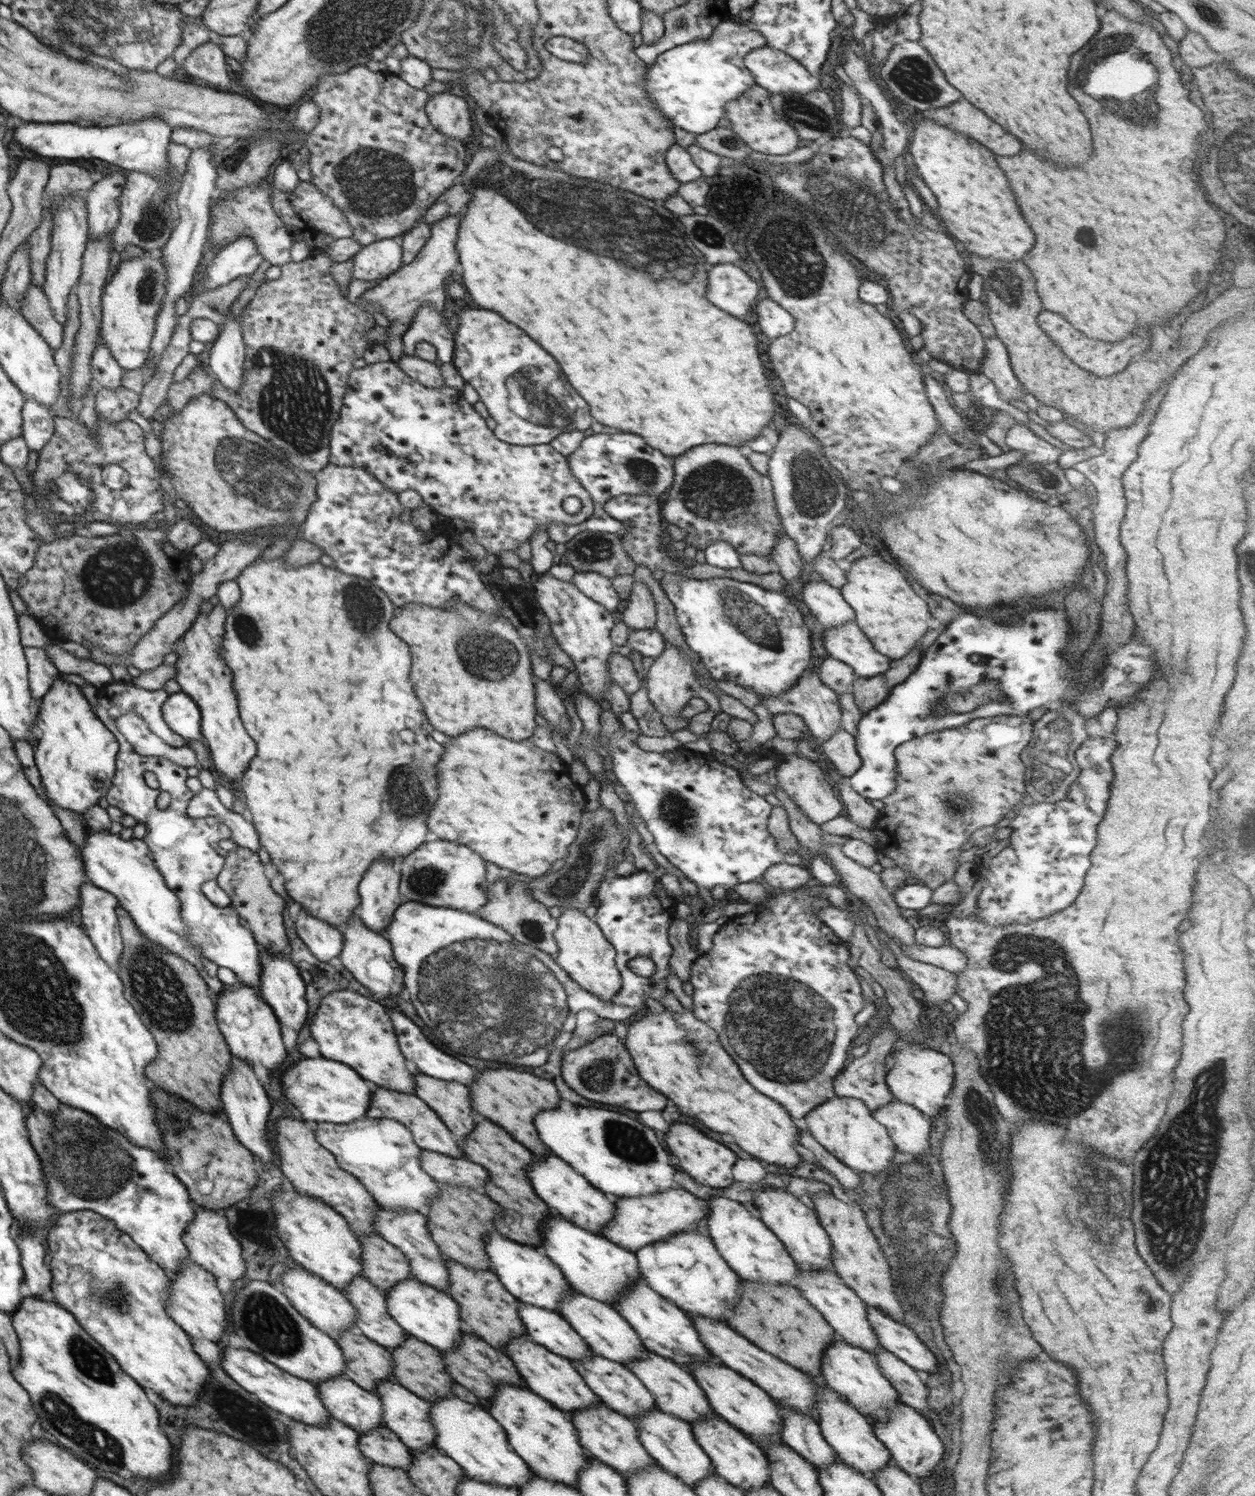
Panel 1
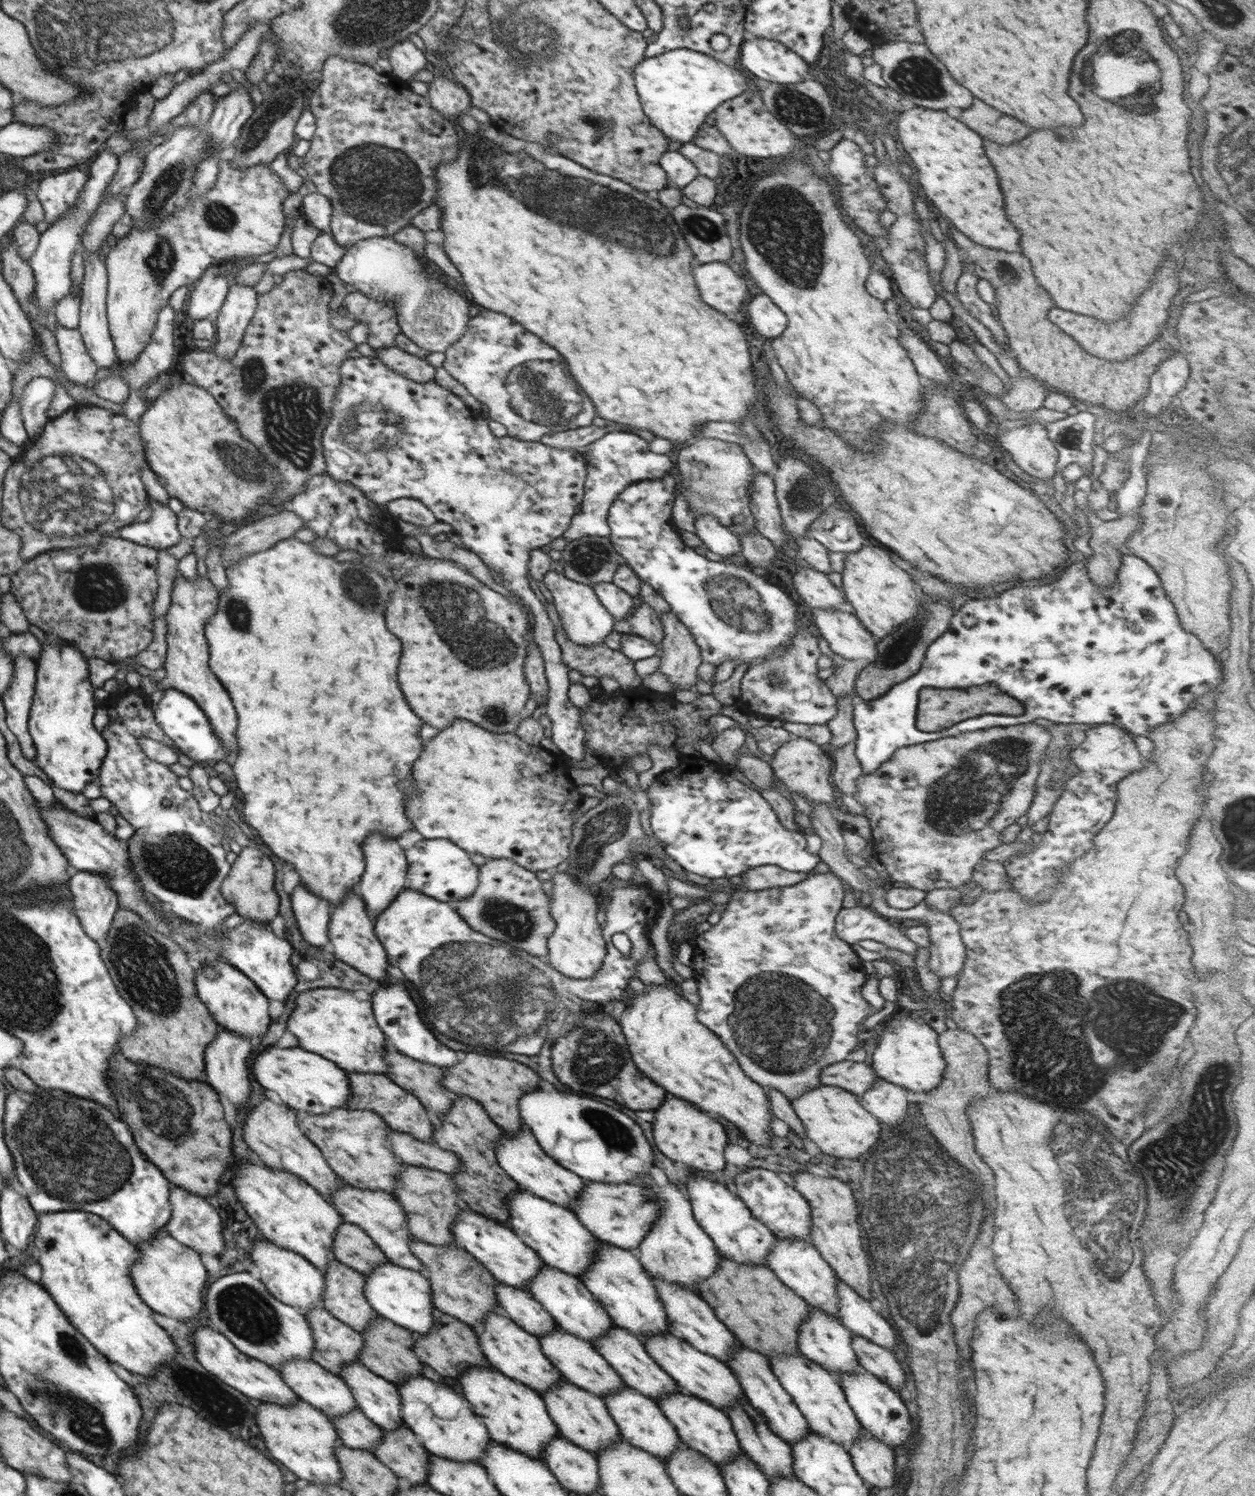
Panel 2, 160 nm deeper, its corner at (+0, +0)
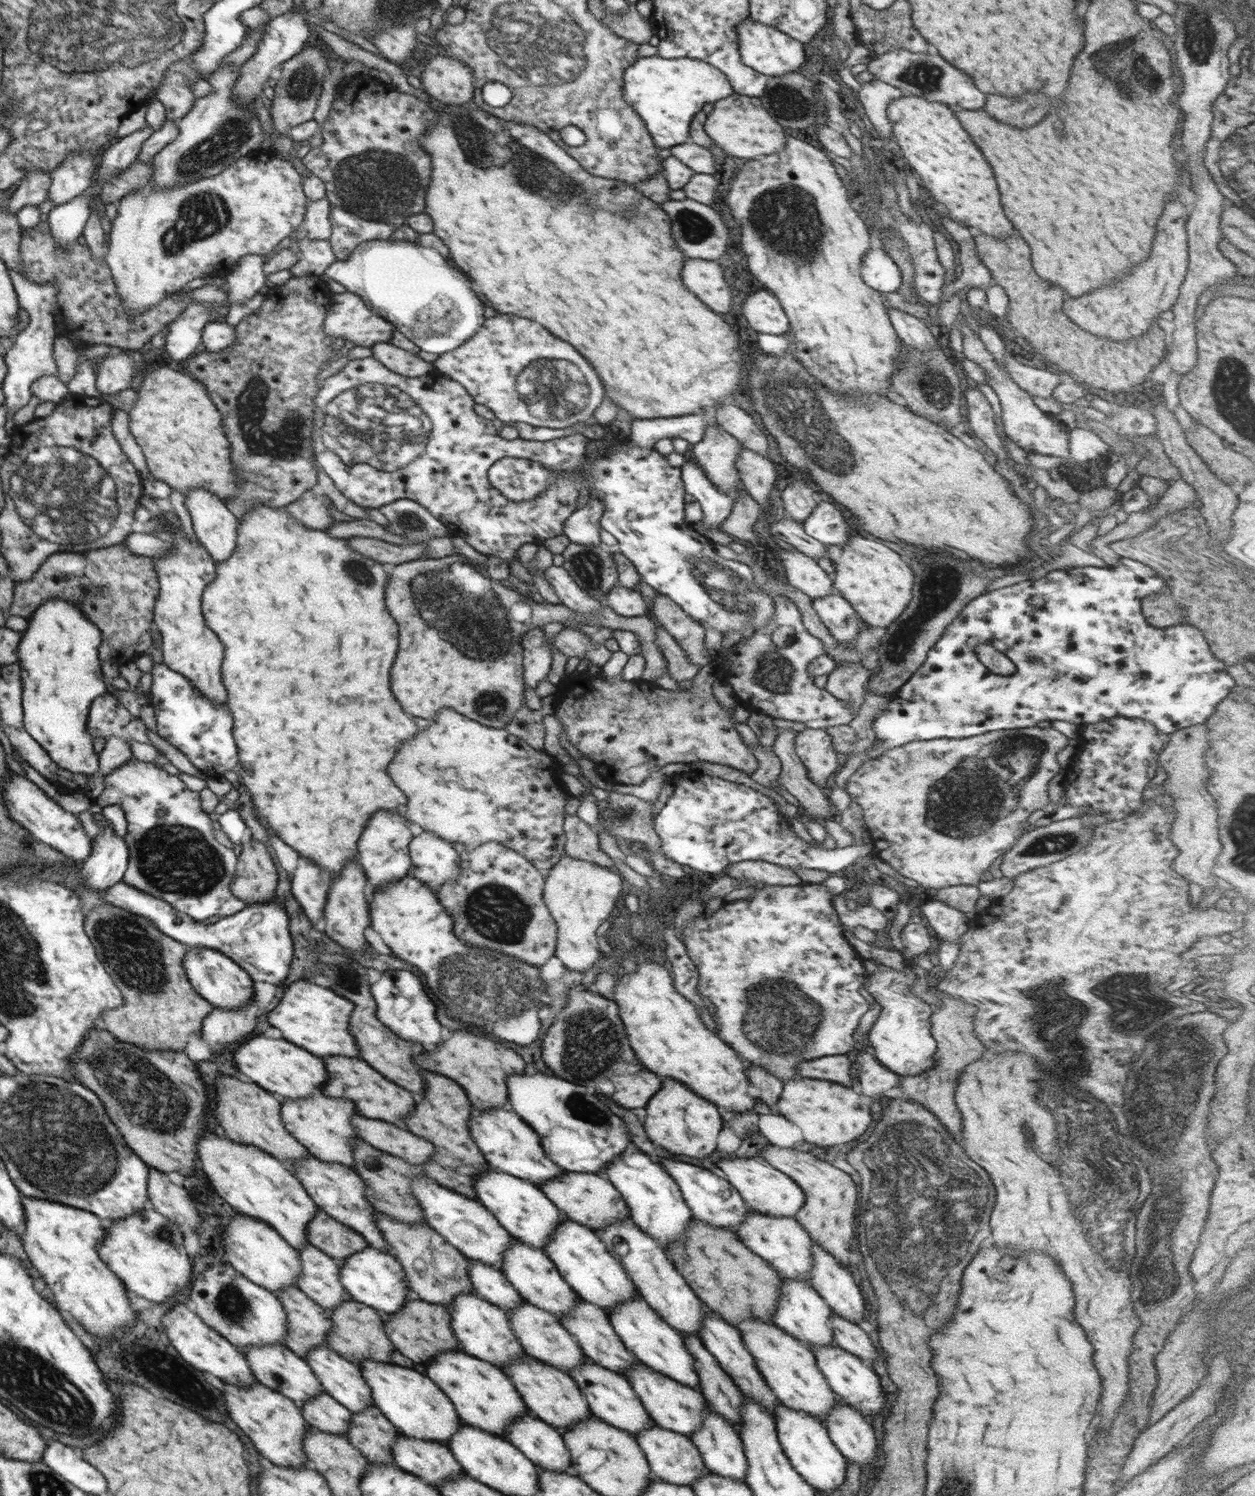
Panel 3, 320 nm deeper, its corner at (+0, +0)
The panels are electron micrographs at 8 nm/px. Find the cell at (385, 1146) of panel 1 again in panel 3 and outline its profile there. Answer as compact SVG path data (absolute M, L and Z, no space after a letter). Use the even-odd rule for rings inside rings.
M316 1094L305 1099L285 1099L281 1103L281 1119L286 1130L309 1150L309 1154L322 1162L338 1163L353 1170L353 1142L360 1139L351 1123L354 1115L360 1115L355 1110L351 1100Z

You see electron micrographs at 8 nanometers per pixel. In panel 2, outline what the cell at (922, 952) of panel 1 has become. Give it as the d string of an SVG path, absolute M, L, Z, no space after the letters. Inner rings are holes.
M860 904L852 908L843 908L835 918L835 933L838 938L848 944L856 944L860 940L876 940L890 948L915 955L918 946L910 943L899 924L891 923L881 917L872 908L862 907Z

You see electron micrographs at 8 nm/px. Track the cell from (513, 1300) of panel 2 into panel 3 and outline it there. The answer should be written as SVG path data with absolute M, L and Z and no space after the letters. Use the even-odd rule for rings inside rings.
M468 1259L468 1261L470 1261L468 1277L470 1277L470 1283L472 1283L476 1296L499 1306L506 1312L526 1301L508 1282L501 1270L490 1268L488 1264L482 1264L483 1262L477 1260Z

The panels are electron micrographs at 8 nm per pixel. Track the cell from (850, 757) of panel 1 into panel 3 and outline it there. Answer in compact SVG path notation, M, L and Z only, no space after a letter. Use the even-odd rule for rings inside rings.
M838 663L828 675L825 689L839 701L844 701L857 714L867 694L870 672L862 663Z

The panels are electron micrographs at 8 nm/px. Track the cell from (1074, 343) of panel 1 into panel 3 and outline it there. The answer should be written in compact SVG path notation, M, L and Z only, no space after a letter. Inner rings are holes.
M1178 196L1166 202L1166 208L1156 224L1156 238L1152 244L1152 254L1146 262L1138 264L1134 272L1128 272L1122 280L1110 284L1108 288L1098 288L1080 298L1070 298L1064 304L1064 314L1080 328L1096 334L1096 336L1113 341L1128 341L1144 334L1158 314L1170 310L1178 298L1178 290L1185 280L1186 264L1188 264L1188 234L1186 224L1188 214ZM1160 264L1160 266L1152 266Z

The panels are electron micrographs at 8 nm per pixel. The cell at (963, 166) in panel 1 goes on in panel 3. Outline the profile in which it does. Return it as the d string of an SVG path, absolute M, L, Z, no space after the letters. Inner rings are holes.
M905 94L890 102L887 117L906 162L920 174L932 196L946 206L950 218L969 229L974 228L973 235L988 232L990 236L998 238L1014 232L1012 222L1004 216L990 164L974 146L948 106L921 96Z

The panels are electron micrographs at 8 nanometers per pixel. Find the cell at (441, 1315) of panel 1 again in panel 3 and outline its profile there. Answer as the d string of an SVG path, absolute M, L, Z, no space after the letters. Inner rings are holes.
M368 1247L339 1262L342 1266L340 1268L340 1273L342 1273L340 1274L340 1283L349 1292L352 1300L375 1308L378 1312L395 1313L403 1307L405 1298L412 1295L406 1285L406 1273L393 1254Z

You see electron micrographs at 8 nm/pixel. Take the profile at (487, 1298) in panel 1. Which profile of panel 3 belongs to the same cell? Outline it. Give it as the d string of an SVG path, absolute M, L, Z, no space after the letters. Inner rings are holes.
M376 1214L376 1227L380 1228L380 1233L388 1247L394 1251L393 1254L397 1259L404 1273L406 1273L406 1285L413 1296L432 1304L441 1304L448 1307L456 1295L474 1293L470 1277L468 1277L468 1268L470 1261L462 1255L453 1245L448 1244L442 1236L438 1235L433 1228L426 1224L404 1224L398 1222L386 1214Z

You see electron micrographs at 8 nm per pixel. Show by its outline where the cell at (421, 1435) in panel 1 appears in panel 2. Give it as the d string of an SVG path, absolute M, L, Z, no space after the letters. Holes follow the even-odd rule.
M348 1363L337 1374L351 1388L357 1408L382 1429L405 1426L397 1385L374 1374L364 1365Z

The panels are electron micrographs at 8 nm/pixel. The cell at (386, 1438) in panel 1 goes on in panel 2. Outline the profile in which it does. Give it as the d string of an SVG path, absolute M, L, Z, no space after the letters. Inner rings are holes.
M360 1409L329 1419L339 1441L347 1447L370 1451L373 1454L373 1448L381 1441L383 1429L374 1424Z

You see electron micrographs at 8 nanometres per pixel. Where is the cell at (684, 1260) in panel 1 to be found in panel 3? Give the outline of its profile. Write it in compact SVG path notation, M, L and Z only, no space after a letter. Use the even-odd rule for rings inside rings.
M634 1148L606 1163L600 1174L618 1189L630 1209L630 1219L642 1232L646 1232L646 1236L654 1238L665 1251L678 1246L682 1236L686 1236L693 1216L678 1184L660 1164Z

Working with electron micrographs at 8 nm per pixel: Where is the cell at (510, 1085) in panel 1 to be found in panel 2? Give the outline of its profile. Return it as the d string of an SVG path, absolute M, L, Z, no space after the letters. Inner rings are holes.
M473 1051L460 1053L458 1062L454 1066L448 1067L442 1078L441 1083L451 1094L466 1095L477 1100L482 1108L485 1108L488 1116L508 1133L517 1133L524 1125L518 1108L522 1094L546 1085L539 1078L537 1072L516 1060L494 1058L494 1055Z

